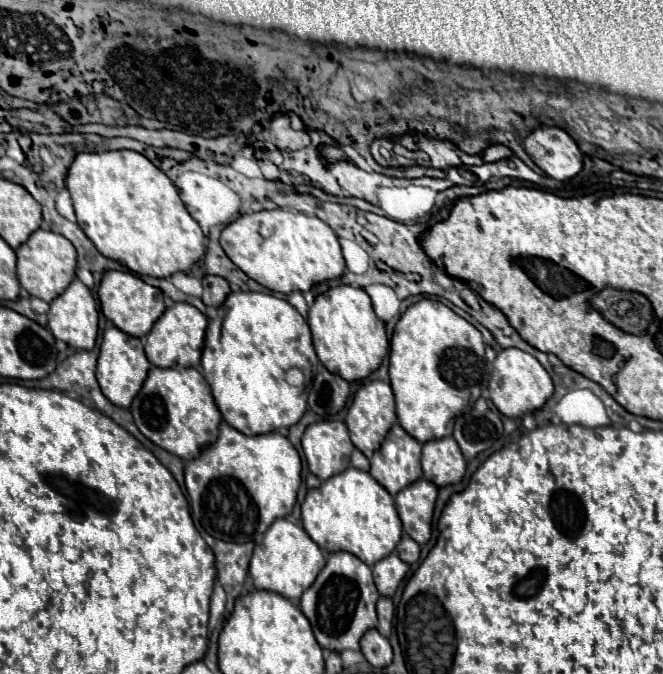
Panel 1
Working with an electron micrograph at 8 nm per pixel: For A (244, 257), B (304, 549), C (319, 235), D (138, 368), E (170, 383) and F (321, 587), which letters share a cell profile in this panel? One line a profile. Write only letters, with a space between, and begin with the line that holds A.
A C
B
D
E
F

